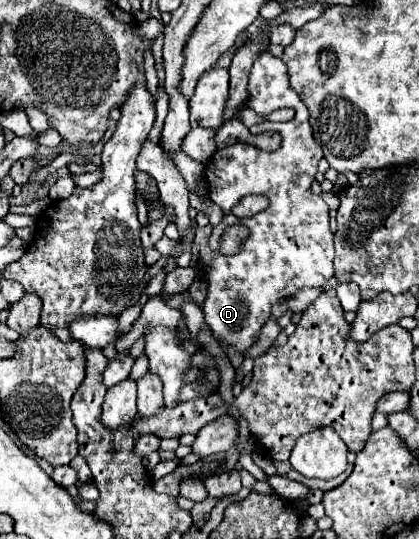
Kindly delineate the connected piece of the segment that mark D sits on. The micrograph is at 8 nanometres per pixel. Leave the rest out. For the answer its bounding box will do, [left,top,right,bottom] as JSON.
[202,53,334,353]

